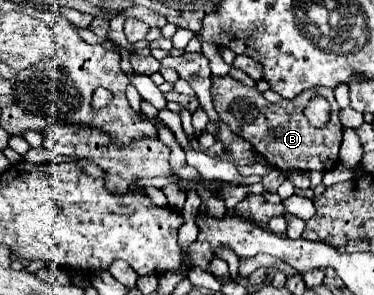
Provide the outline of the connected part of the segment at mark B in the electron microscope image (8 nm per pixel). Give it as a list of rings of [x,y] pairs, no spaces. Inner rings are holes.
[[[211,76],[211,96],[213,106],[221,120],[243,140],[247,140],[253,150],[263,156],[269,166],[291,172],[291,170],[331,170],[339,160],[339,146],[343,140],[343,126],[339,122],[339,106],[331,104],[331,120],[323,128],[315,128],[305,118],[305,92],[297,100],[281,100],[279,104],[269,104],[255,86],[243,86],[231,76]]]

